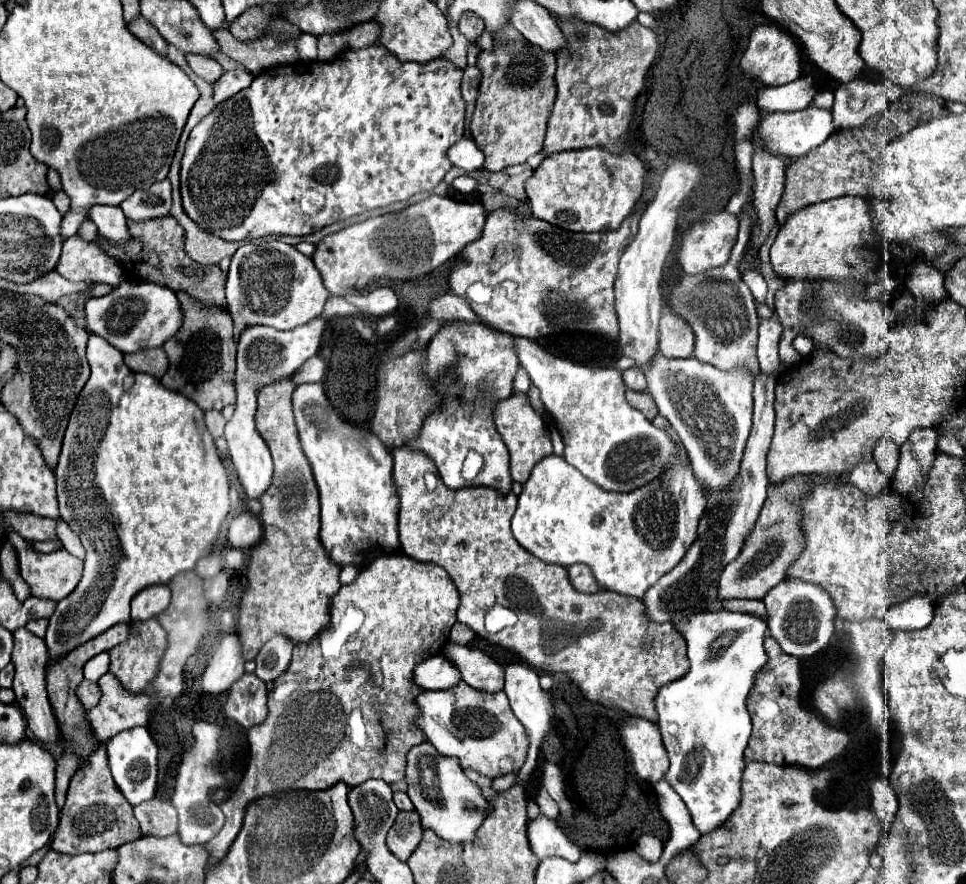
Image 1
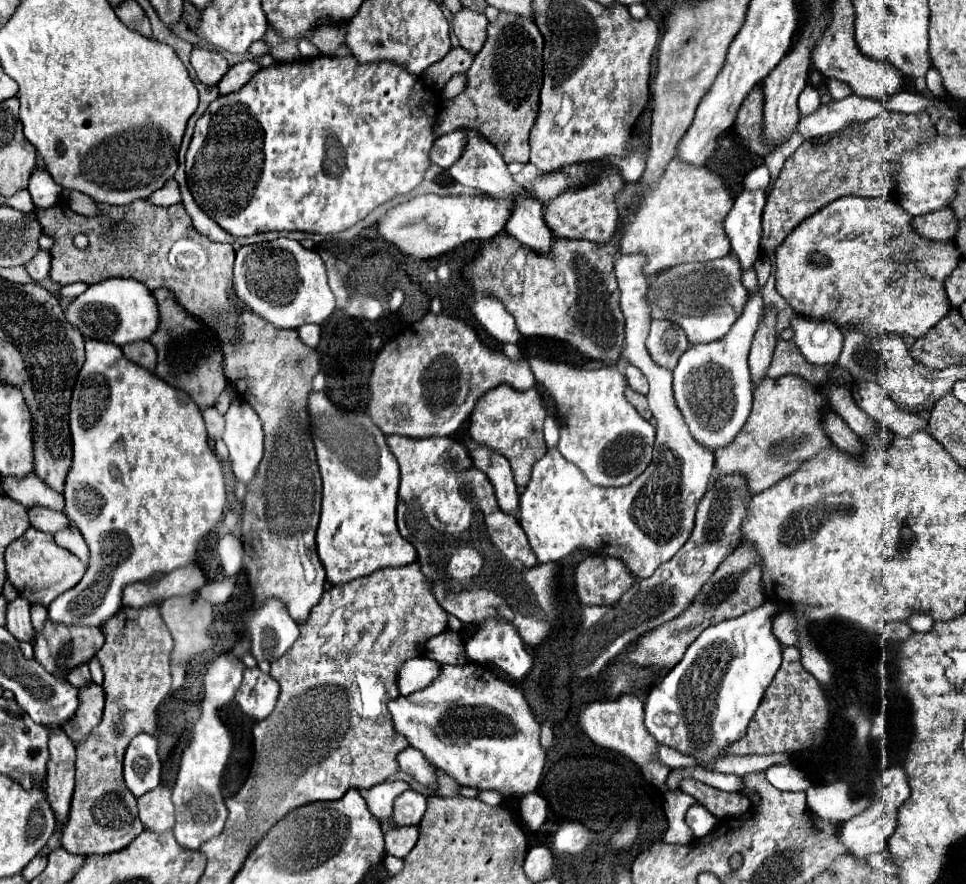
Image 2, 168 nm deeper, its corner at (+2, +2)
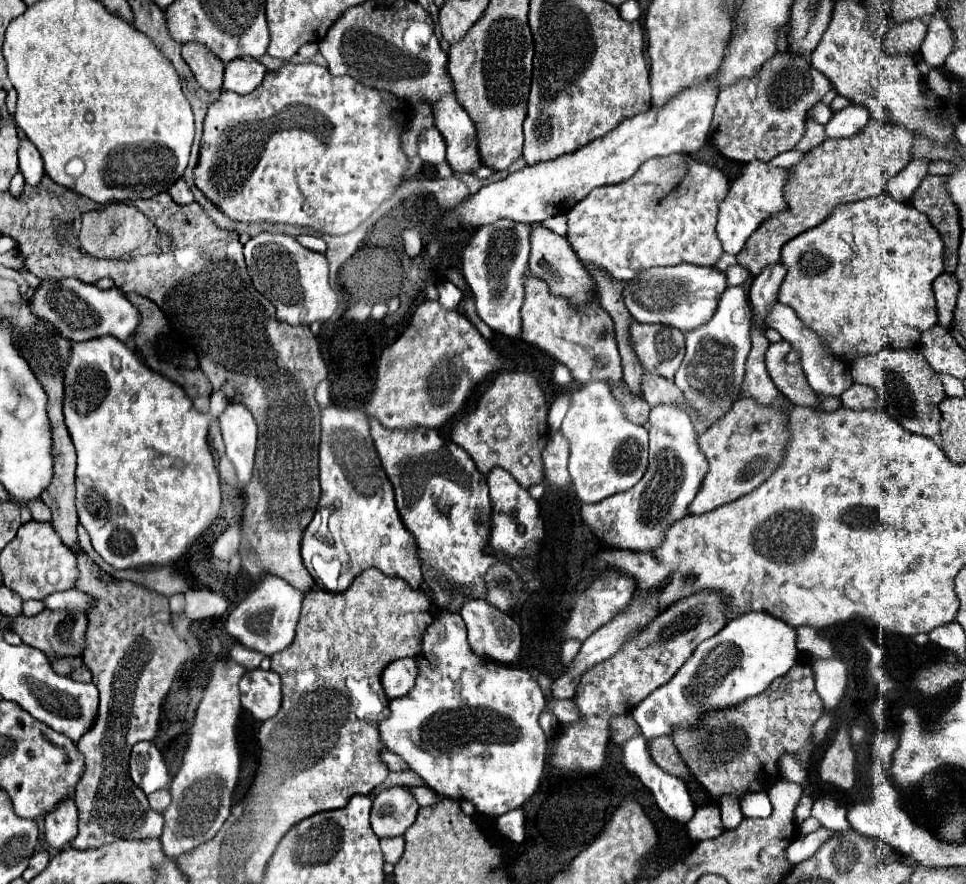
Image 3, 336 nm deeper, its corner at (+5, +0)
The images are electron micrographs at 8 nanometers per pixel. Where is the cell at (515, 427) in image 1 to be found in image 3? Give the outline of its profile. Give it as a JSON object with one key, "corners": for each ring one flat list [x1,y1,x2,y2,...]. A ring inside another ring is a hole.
{"corners":[[521,371,501,373,479,397,475,409,453,421,451,439,471,455,481,473,501,467,527,489,543,481,541,451,547,443,547,409,543,391,533,375]]}

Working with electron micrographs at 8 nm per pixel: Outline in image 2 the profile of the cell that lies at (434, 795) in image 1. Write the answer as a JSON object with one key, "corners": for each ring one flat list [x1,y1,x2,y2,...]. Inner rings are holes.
{"corners":[[406,747,404,751,398,753,398,765,400,771,412,775,418,783,422,783,424,787,432,787,436,783,436,769,422,757,422,753,418,753,416,749]]}

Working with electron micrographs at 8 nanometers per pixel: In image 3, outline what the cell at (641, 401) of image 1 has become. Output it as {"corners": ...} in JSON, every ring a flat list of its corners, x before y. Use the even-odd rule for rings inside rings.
{"corners":[[625,385,615,387,615,389,613,389,613,395,617,397,617,401,623,403,625,415,627,415,629,421,633,421,633,423,637,423,637,425,647,423,647,417,649,417,649,409,651,409,651,407,647,405,647,401,645,401,643,397,631,395]]}

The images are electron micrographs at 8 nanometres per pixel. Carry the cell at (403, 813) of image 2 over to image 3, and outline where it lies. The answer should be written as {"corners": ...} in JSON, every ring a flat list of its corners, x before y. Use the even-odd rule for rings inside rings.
{"corners":[[389,787,373,797,371,827,377,837,403,835,417,817,417,801,403,787]]}

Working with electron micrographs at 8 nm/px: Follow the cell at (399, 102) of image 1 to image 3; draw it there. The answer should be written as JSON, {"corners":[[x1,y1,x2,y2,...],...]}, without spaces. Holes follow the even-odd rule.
{"corners":[[305,63,305,65,283,65,277,71,267,71,263,83,247,93,229,93,223,91,221,97,209,105,203,137,201,137,201,151,199,151,199,163,193,169,195,185,219,207,229,219,239,223,289,223,295,227,309,227,325,235,343,235,353,229,357,229,383,201,391,199,393,193,403,185,405,173,409,169,409,159,401,149,401,133,407,123,407,117,411,113,411,105,405,99,399,99,393,93,383,93,375,87,367,87,359,83,353,77,335,77,327,67,321,67,317,63]]}

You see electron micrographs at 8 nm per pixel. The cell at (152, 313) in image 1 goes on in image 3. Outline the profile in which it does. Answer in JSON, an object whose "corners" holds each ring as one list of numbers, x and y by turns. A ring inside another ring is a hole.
{"corners":[[45,279,43,285,35,289,31,307,41,319,49,321,63,337,71,341,113,335,125,343,129,337,133,337,135,327,139,327,139,311,135,311,135,305,117,287,97,289,95,285,87,285,77,279]]}

